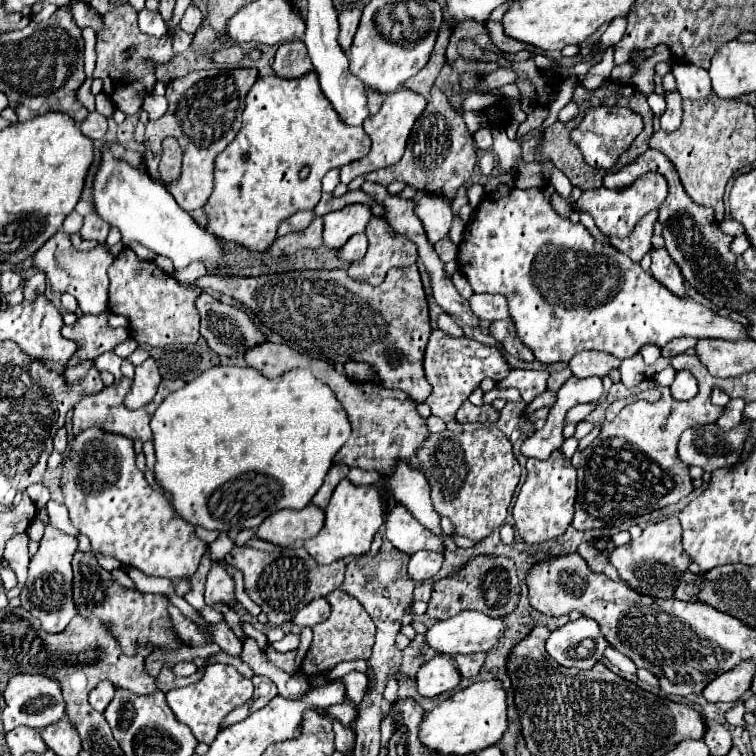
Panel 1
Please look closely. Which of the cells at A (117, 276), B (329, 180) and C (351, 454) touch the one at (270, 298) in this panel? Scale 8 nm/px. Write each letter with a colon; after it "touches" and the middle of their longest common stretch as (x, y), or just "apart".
A: touches (191, 285)
B: apart
C: touches (398, 389)

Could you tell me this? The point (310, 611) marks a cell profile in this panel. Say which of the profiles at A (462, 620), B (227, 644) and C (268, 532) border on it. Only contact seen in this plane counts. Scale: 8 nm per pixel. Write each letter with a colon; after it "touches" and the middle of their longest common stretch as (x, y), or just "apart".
A: apart
B: apart
C: apart

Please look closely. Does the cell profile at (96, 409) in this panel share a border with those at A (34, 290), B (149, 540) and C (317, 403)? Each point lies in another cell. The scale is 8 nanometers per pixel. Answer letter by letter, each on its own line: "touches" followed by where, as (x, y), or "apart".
A: apart
B: touches (105, 432)
C: touches (157, 407)

